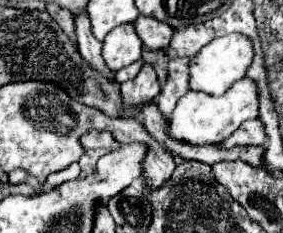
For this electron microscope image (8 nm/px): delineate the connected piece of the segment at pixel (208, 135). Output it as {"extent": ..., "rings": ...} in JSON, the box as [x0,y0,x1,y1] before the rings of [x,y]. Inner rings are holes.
{"extent":[167,78,257,146],"rings":[[[249,78],[237,80],[231,84],[223,96],[207,96],[203,92],[187,92],[175,104],[171,116],[167,116],[167,136],[195,146],[219,144],[231,136],[245,120],[257,118],[257,86]]]}

